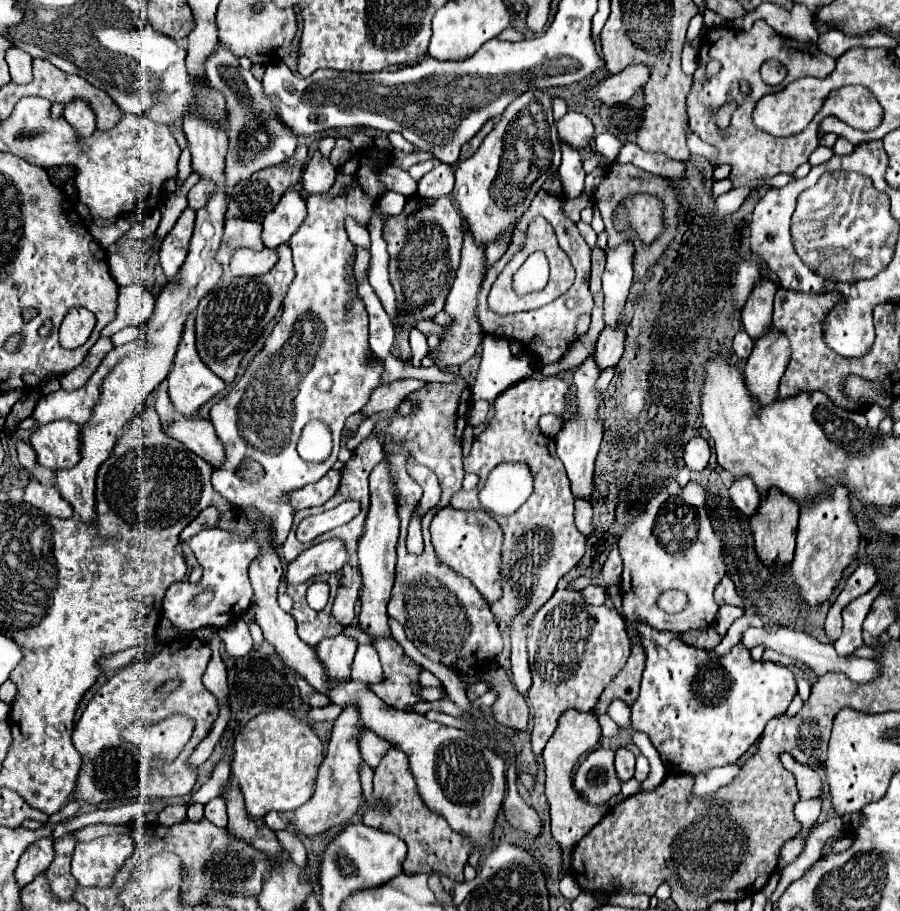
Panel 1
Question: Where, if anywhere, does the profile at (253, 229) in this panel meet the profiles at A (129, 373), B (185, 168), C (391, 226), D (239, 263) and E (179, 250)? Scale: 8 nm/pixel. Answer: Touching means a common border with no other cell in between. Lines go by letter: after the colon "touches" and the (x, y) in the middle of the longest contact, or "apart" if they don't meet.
A: touches (216, 252)
B: apart
C: apart
D: touches (247, 248)
E: apart

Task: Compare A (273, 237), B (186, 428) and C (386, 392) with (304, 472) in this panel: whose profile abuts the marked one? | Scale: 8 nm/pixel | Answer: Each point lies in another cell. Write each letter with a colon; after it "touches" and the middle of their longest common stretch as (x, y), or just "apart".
A: touches (301, 223)
B: touches (223, 444)
C: touches (370, 396)

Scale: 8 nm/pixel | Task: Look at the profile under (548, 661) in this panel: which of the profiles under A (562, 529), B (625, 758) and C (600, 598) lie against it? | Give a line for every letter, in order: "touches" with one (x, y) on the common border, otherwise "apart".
A: touches (547, 601)
B: apart
C: touches (589, 603)

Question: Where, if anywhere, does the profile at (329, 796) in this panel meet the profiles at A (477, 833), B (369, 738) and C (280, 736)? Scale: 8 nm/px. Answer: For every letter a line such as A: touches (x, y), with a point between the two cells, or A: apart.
A: touches (358, 711)
B: touches (358, 745)
C: touches (315, 786)

